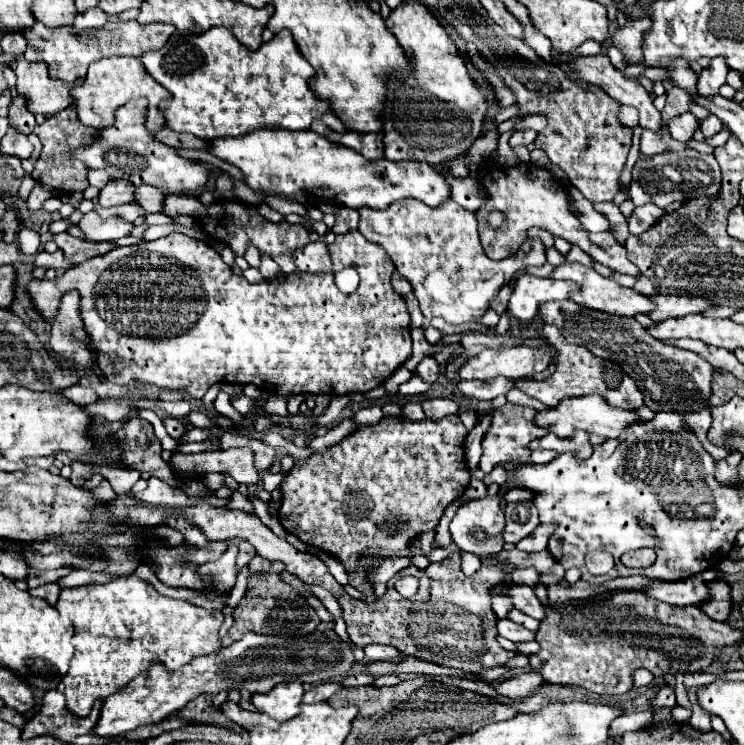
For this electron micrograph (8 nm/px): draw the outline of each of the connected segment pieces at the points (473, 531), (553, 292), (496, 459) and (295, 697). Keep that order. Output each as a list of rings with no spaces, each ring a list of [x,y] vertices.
[[[498,494],[465,503],[463,507],[459,507],[459,511],[455,513],[455,517],[451,521],[453,541],[463,551],[477,555],[481,561],[493,557],[495,553],[499,553],[503,549],[503,543],[505,543],[501,537],[503,529],[505,529],[505,517],[503,517],[503,509],[501,509],[501,496]]]
[[[523,273],[515,283],[515,291],[509,299],[509,313],[521,321],[535,319],[541,303],[569,299],[571,293],[577,293],[577,283],[557,281],[557,279],[539,279]]]
[[[505,403],[503,407],[499,407],[499,409],[493,411],[493,423],[491,423],[487,435],[481,441],[483,455],[481,455],[479,467],[485,473],[491,473],[491,469],[495,465],[505,465],[505,463],[525,465],[525,463],[531,463],[529,443],[547,435],[547,429],[541,429],[539,425],[533,423],[533,417],[535,415],[537,415],[537,409],[521,407],[521,405],[513,405],[513,403]]]
[[[283,681],[269,693],[255,693],[251,701],[265,715],[277,721],[287,721],[299,713],[303,693],[305,689],[301,681]]]

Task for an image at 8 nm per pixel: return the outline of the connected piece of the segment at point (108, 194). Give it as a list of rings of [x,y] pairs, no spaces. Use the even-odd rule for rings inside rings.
[[[117,179],[107,183],[99,193],[99,203],[103,207],[121,205],[121,203],[133,203],[135,201],[135,185],[127,179]]]

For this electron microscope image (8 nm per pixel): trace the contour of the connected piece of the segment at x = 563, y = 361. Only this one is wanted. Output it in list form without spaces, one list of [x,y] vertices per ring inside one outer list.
[[[545,325],[541,331],[543,331],[543,337],[549,343],[553,343],[555,349],[557,349],[557,359],[559,359],[557,369],[545,381],[535,381],[535,379],[519,381],[517,389],[525,391],[527,395],[539,399],[541,403],[545,403],[549,407],[559,405],[559,401],[565,399],[565,397],[583,397],[583,395],[593,395],[593,393],[599,393],[599,395],[607,397],[609,403],[615,405],[615,407],[639,409],[643,405],[643,395],[637,389],[635,381],[629,375],[625,375],[623,369],[617,363],[593,357],[593,353],[589,353],[589,349],[585,349],[583,345],[571,345],[571,343],[567,343],[565,337],[559,333],[559,329],[555,325]]]

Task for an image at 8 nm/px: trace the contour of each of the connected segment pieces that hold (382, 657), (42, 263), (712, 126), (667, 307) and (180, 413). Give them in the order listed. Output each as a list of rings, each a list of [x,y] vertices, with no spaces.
[[[367,645],[363,651],[369,661],[395,661],[399,657],[399,651],[389,645]]]
[[[58,249],[53,253],[38,252],[36,254],[34,267],[45,267],[46,269],[64,269],[67,270],[74,266],[75,263],[71,263],[69,259],[65,259],[62,250]]]
[[[709,115],[709,117],[703,119],[703,123],[701,123],[701,131],[703,131],[705,137],[713,137],[713,135],[719,133],[721,129],[723,129],[723,125],[721,125],[721,121],[719,121],[715,115]]]
[[[657,293],[651,297],[657,303],[657,309],[651,313],[651,319],[661,323],[671,317],[683,317],[691,313],[703,313],[707,309],[713,309],[709,301],[703,297],[685,297],[685,295],[663,295]]]
[[[179,401],[179,403],[167,403],[167,405],[159,405],[167,415],[183,419],[189,413],[189,403],[187,401]]]

